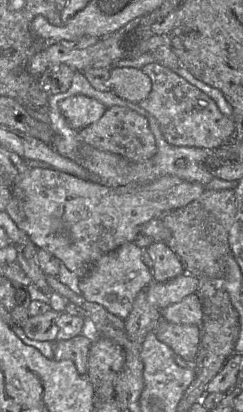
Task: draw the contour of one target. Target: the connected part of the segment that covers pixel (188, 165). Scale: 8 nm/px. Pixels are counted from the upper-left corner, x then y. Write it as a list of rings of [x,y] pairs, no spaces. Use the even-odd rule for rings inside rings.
[[[81,71],[74,73],[70,88],[64,93],[50,96],[48,98],[48,104],[49,124],[55,133],[53,145],[51,146],[61,156],[69,158],[85,168],[89,172],[90,181],[92,182],[111,188],[121,194],[129,194],[136,191],[139,187],[165,175],[176,176],[187,182],[200,183],[205,187],[213,178],[213,172],[205,165],[205,159],[208,155],[208,151],[211,151],[210,149],[177,147],[169,144],[164,138],[157,120],[150,113],[141,108],[137,103],[121,99],[110,91],[103,92],[96,90]],[[75,95],[85,95],[96,99],[104,104],[106,108],[112,106],[127,107],[144,116],[148,120],[150,130],[155,137],[157,146],[155,155],[145,161],[132,161],[114,153],[97,150],[80,142],[79,131],[74,130],[68,125],[59,109],[59,104],[62,100]]]

